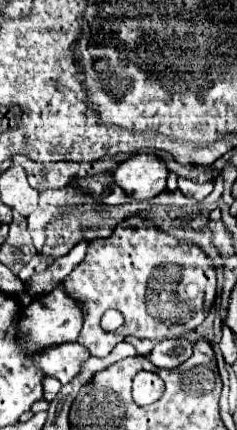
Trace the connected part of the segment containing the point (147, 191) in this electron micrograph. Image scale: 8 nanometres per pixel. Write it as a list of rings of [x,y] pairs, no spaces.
[[[137,153],[117,167],[115,183],[137,201],[145,201],[165,191],[167,175],[165,161],[153,153]]]

